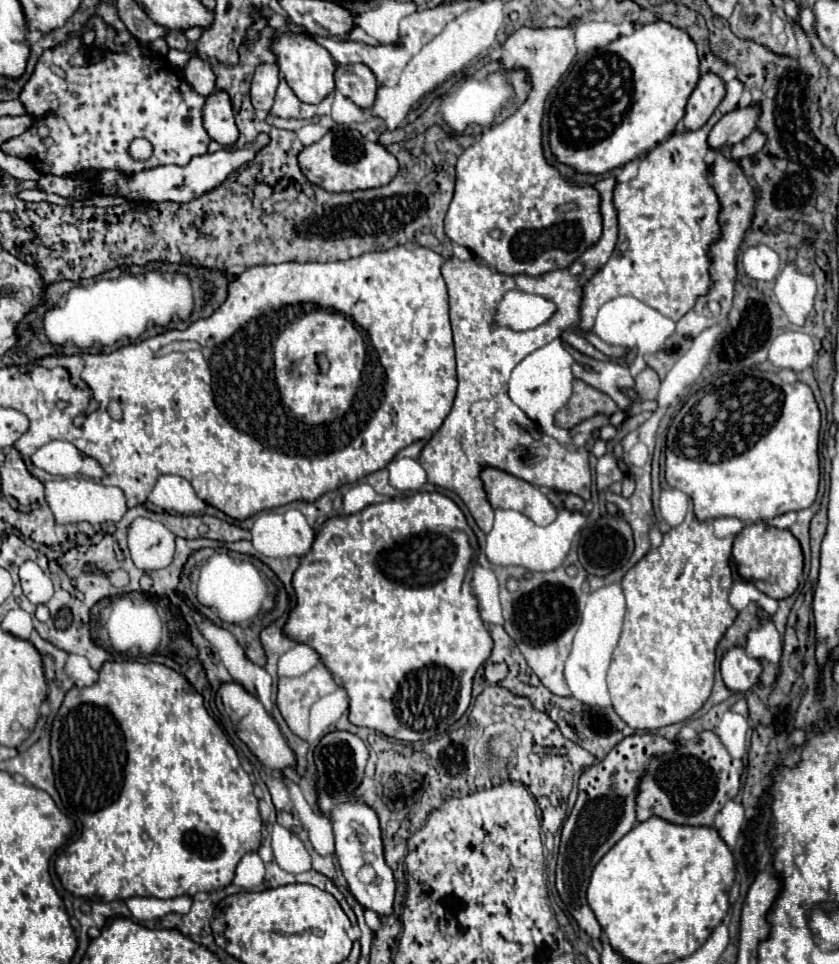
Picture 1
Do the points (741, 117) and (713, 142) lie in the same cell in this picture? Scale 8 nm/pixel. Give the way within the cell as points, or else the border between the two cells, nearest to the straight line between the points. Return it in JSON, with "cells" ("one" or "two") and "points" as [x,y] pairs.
{"cells":"one","points":[[726,130]]}

